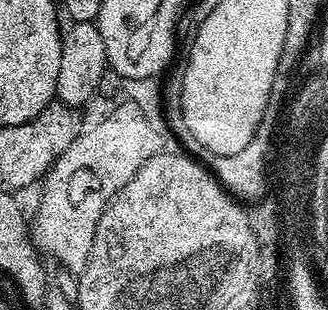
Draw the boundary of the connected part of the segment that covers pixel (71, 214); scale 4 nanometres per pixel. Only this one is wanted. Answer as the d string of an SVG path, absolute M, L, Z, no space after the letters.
M134 105L126 106L115 108L106 119L99 120L94 127L86 126L77 139L61 151L60 157L49 167L49 172L40 184L41 200L37 203L37 212L31 215L29 238L34 239L40 247L45 247L45 250L60 256L67 264L67 268L71 269L73 276L80 275L81 270L87 265L97 222L105 212L109 200L123 189L123 185L127 185L131 177L135 177L135 173L139 173L146 159L162 150L162 132L157 131L147 121L143 111Z

